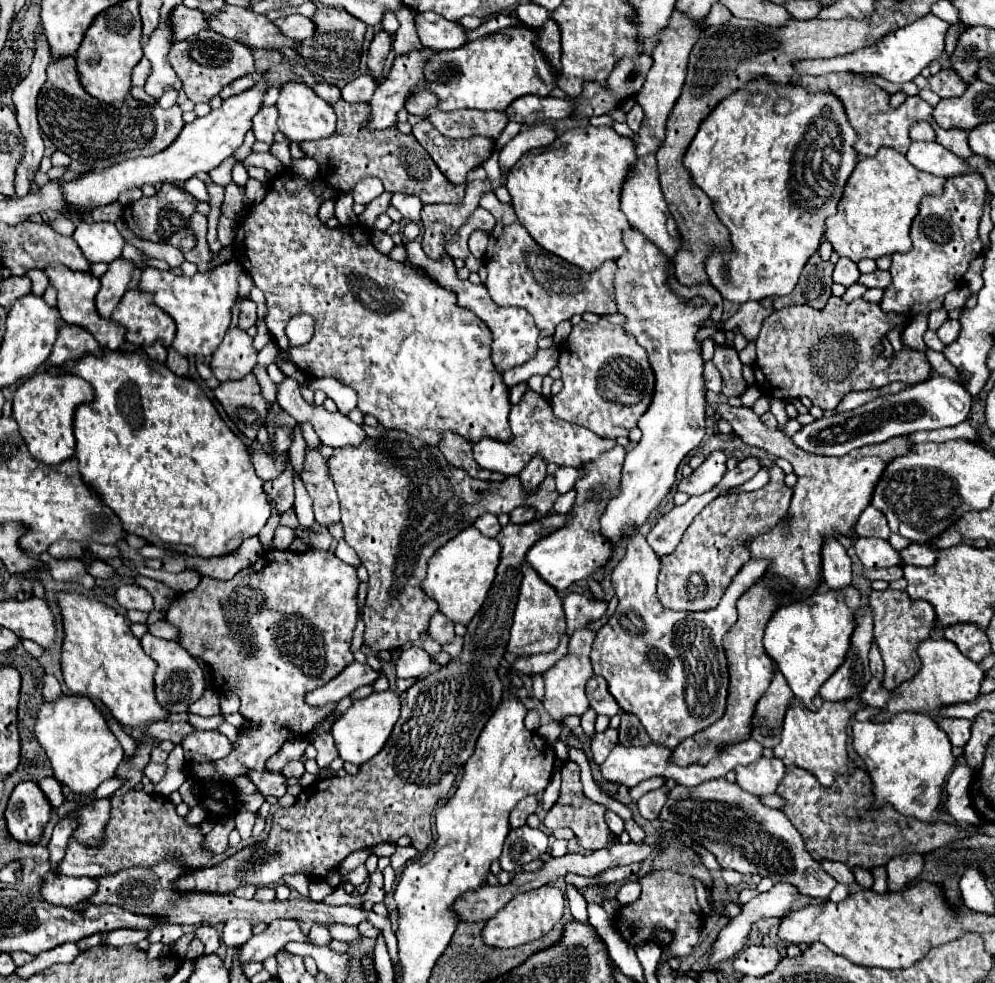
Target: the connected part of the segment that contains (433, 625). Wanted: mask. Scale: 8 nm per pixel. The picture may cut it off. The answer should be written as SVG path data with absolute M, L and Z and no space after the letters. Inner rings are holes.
M436 612L436 614L432 616L428 632L430 632L430 636L432 636L434 640L440 642L440 646L452 642L454 636L456 636L456 634L454 634L454 622L448 620L442 612Z

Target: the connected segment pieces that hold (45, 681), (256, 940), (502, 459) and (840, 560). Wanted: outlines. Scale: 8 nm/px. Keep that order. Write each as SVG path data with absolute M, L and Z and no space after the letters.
M44 674L42 676L42 694L44 694L46 700L56 700L62 694L60 682L52 674Z
M274 920L266 926L264 932L252 936L242 948L240 948L240 964L258 960L262 962L268 956L276 956L278 950L284 948L286 942L306 942L308 938L302 934L296 920Z
M526 390L522 400L516 406L512 406L510 424L512 424L512 432L516 432L516 438L512 438L510 442L484 438L474 444L474 458L480 464L480 468L512 476L512 474L518 474L532 456L544 456L546 464L578 468L580 464L594 460L604 450L610 450L616 444L614 440L604 440L596 436L592 430L584 426L570 424L566 420L556 418L552 414L550 402L544 400L540 394L536 394L534 390Z
M824 540L822 548L822 580L830 590L840 590L852 580L852 564L838 540Z

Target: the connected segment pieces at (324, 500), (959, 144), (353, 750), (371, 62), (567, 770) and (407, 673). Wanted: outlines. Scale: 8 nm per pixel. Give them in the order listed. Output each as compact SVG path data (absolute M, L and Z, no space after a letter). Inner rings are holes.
M320 450L306 454L302 482L314 502L314 518L320 526L328 528L330 524L340 522L340 508L334 484L328 476L326 460L320 456Z
M962 130L946 132L946 144L950 144L950 148L952 148L950 152L954 152L960 158L970 158L972 156L972 150L970 150L968 140L966 140L966 132L962 132Z
M392 690L374 692L368 698L354 700L352 706L334 722L334 726L330 730L334 736L340 758L344 762L352 762L356 766L374 758L382 750L384 742L388 740L398 716L400 716L400 698Z
M380 30L368 48L368 68L378 82L384 78L382 72L384 72L384 62L390 48L392 48L392 36L386 30Z
M564 762L562 768L562 788L560 788L560 798L558 802L546 812L542 824L552 830L552 828L570 828L574 832L574 836L578 838L580 848L584 850L600 850L600 848L608 848L612 844L612 832L608 830L606 822L604 822L604 812L608 808L604 808L604 804L592 802L584 796L582 792L582 784L580 784L580 768L574 762Z
M412 646L404 650L396 660L396 676L398 678L420 678L430 672L430 656L420 648Z

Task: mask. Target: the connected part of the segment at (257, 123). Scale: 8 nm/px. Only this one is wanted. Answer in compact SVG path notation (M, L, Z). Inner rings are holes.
M264 106L264 108L254 116L252 132L256 134L256 140L262 140L262 142L272 144L272 142L274 142L274 134L278 132L276 120L278 120L278 110L276 110L276 106Z

